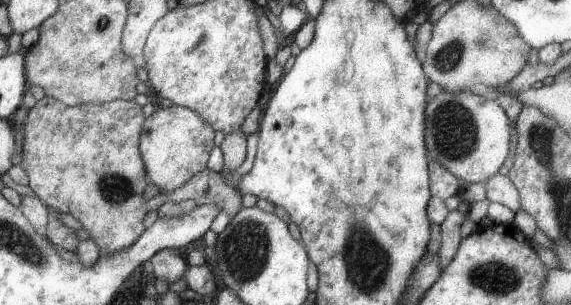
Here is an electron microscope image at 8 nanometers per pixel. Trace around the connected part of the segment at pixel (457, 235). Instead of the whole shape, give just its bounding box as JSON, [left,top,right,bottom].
[437,210,465,271]

